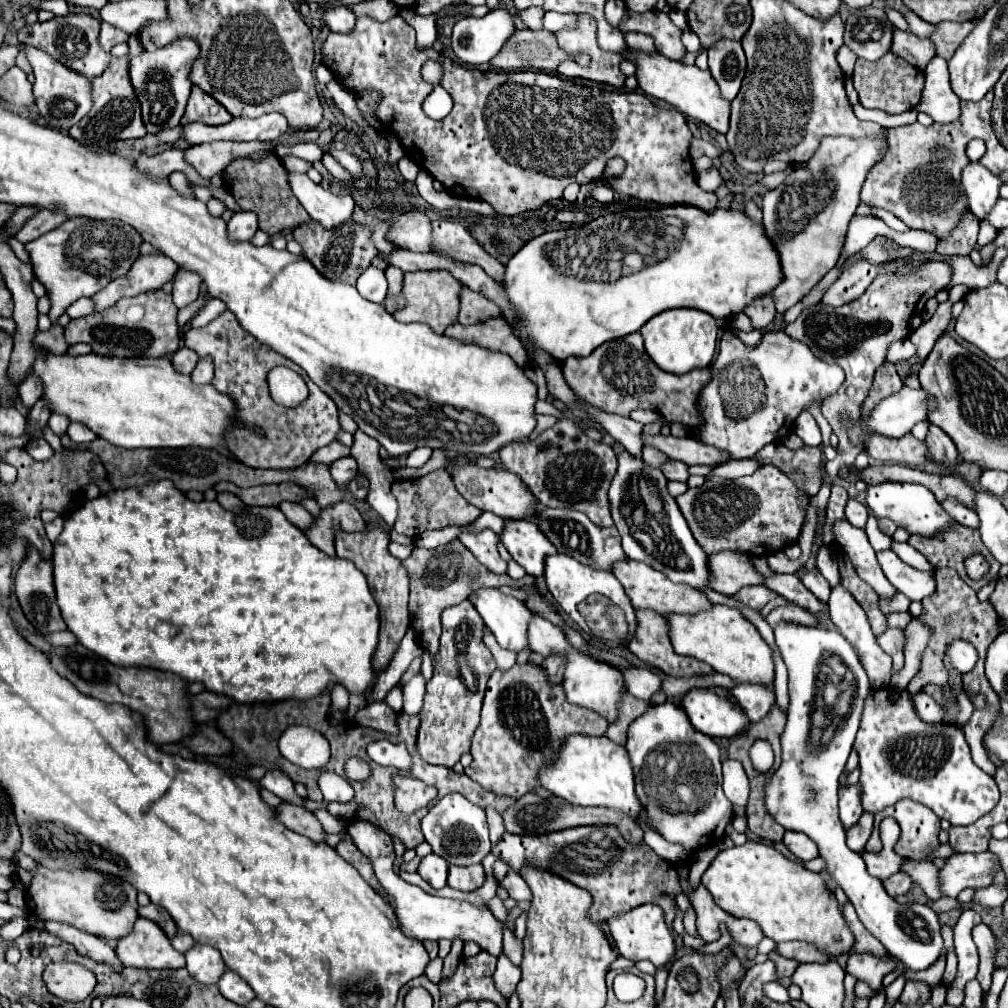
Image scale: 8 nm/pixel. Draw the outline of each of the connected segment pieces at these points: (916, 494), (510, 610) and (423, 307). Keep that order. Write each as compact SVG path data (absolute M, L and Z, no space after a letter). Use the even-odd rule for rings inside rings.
M887 481L887 483L879 483L879 485L869 485L865 493L867 493L865 503L877 519L887 517L887 519L895 521L895 525L907 529L909 533L919 533L919 535L925 535L925 537L933 537L935 533L945 531L953 521L943 511L943 507L935 499L935 495L927 487L921 487L921 485L915 485L915 483Z
M491 587L473 589L471 603L501 647L515 653L527 647L527 625L531 611L525 607L525 603Z
M411 271L403 277L403 297L405 307L397 309L393 315L403 323L427 323L435 333L443 333L447 325L457 321L459 313L459 291L461 283L449 271Z

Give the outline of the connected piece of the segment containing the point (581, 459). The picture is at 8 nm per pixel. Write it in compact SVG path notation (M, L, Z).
M569 417L559 419L535 441L515 441L501 451L503 467L519 475L529 491L547 507L567 507L583 511L595 525L613 527L609 511L609 483L617 473L617 457L605 443L593 441Z

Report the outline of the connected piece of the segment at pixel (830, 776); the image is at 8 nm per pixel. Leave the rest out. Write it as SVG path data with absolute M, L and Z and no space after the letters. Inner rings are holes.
M779 623L775 629L775 643L779 645L779 651L783 655L783 661L789 669L789 709L787 709L787 727L781 735L781 767L767 779L765 783L765 789L763 789L763 803L765 803L765 809L769 809L769 815L773 815L773 819L783 825L785 829L791 829L791 831L801 831L805 833L807 837L811 837L817 845L819 845L819 855L827 861L827 871L833 875L833 879L837 881L837 885L845 891L845 895L849 897L849 901L853 903L861 923L867 927L867 931L871 935L875 935L883 947L887 949L889 955L897 957L903 965L905 965L905 971L887 988L887 1001L889 1003L895 1003L897 997L900 997L905 980L905 973L907 971L923 971L923 969L929 969L943 953L943 937L941 937L941 923L939 923L939 917L937 913L931 909L931 907L925 907L925 905L919 905L919 903L913 903L911 905L901 905L897 901L893 901L893 897L889 897L881 885L881 881L877 877L871 877L865 869L865 861L861 859L859 853L853 853L847 843L845 843L845 829L843 829L843 823L839 819L839 811L837 811L837 791L839 791L839 775L843 773L845 769L845 763L847 763L847 757L851 753L851 747L853 747L853 741L855 741L855 733L859 729L859 721L861 721L861 711L863 711L863 703L871 691L871 683L865 675L865 669L863 665L859 663L851 643L837 631L827 631L827 629L821 629L821 627L799 627L795 623ZM831 655L837 655L849 669L851 673L855 675L857 679L857 693L855 693L855 699L853 699L853 729L841 733L843 725L847 721L843 721L835 731L835 737L831 739L831 743L815 743L815 741L809 741L809 715L811 715L811 709L813 709L813 699L815 699L815 683L817 683L817 675L819 675L819 667L823 665L823 659L831 657Z

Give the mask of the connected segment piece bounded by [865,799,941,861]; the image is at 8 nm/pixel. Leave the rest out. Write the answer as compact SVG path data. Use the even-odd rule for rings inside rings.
M901 799L895 805L885 807L883 811L875 813L875 829L871 839L867 841L867 851L881 851L881 839L879 839L879 823L885 817L893 817L901 827L901 837L895 845L895 853L907 859L923 861L927 857L927 851L935 845L939 845L937 835L941 831L939 819L929 807L913 801L913 799Z

